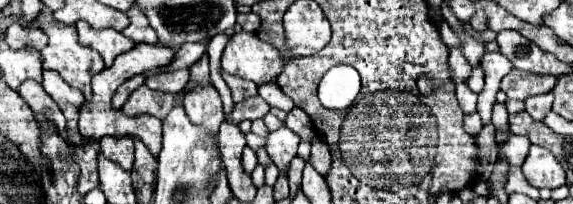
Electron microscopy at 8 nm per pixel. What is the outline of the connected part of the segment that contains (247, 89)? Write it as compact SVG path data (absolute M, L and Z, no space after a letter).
M223 73L223 79L225 79L227 87L231 89L235 103L257 95L257 85L253 81L245 81L245 79L241 79L237 75L229 75L229 73Z

